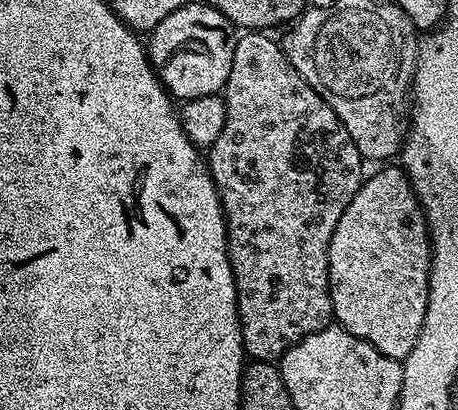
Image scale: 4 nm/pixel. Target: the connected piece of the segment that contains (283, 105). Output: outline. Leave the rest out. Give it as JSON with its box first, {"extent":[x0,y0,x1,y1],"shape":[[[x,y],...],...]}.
{"extent":[208,32,364,362],"shape":[[[246,32],[236,44],[232,72],[224,87],[226,119],[220,136],[208,148],[210,175],[222,201],[226,217],[226,247],[238,293],[238,315],[242,325],[242,349],[247,359],[274,362],[281,359],[304,336],[331,325],[334,309],[330,299],[328,244],[344,208],[364,181],[362,153],[356,148],[346,125],[292,68],[288,56],[266,32]]]}

